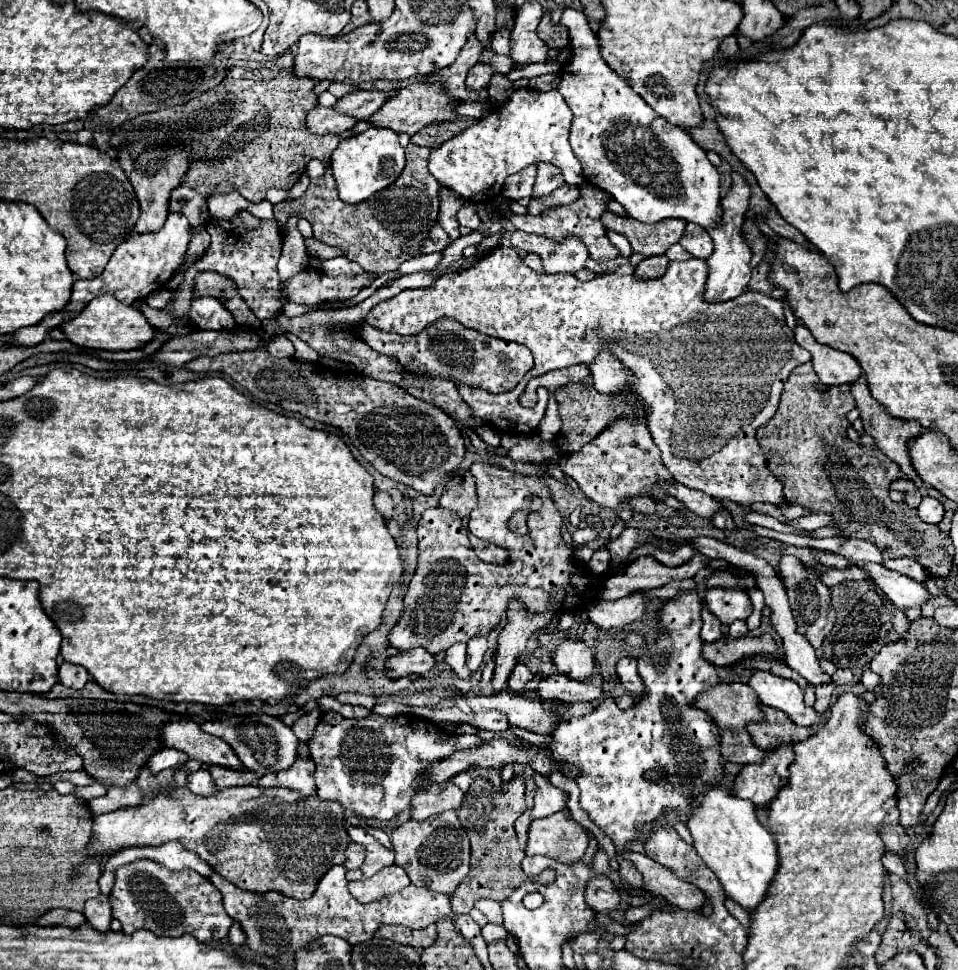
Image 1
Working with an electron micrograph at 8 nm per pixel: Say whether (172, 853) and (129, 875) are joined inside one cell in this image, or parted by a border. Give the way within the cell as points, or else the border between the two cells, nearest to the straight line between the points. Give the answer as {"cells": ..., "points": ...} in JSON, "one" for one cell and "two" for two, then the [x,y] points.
{"cells":"two","points":[[109,896],[116,883],[118,868],[137,861],[157,862],[174,872],[180,872],[180,870],[185,869],[195,870],[198,874],[207,877]]}

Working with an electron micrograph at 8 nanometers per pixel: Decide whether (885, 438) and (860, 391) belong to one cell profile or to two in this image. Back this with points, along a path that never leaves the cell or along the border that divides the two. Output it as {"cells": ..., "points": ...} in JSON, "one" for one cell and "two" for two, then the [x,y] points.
{"cells":"one","points":[[882,426]]}

